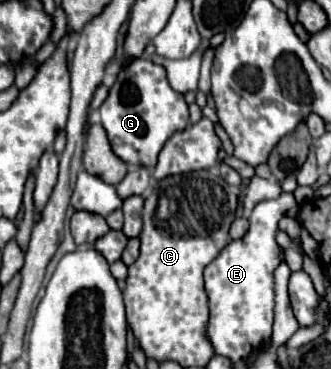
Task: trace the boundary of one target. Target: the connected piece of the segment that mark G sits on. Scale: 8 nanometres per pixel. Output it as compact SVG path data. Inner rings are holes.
M147 59L131 61L127 67L127 83L115 83L109 89L109 97L99 107L99 113L113 153L123 163L141 167L155 167L165 141L189 123L189 109L183 95L171 89L165 69Z

